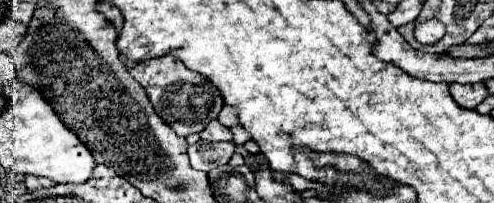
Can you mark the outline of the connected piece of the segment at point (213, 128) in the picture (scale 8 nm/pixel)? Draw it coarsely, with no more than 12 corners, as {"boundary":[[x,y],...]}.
{"boundary":[[218,120],[200,132],[200,138],[210,142],[232,141],[229,128]]}

